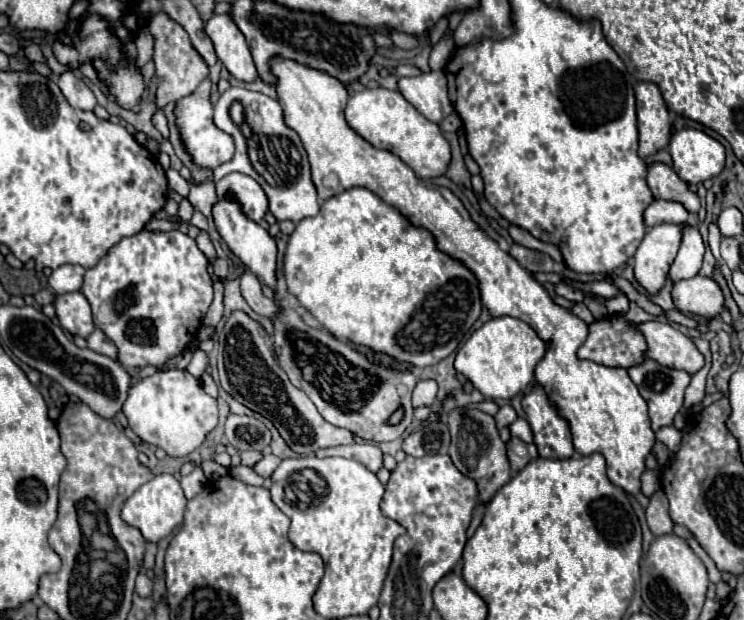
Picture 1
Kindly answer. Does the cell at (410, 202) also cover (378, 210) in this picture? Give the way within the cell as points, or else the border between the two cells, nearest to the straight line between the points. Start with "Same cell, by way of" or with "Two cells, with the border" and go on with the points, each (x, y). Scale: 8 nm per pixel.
Two cells, with the border (363, 188), (367, 188), (367, 190), (379, 196), (385, 204), (396, 208), (413, 226), (422, 228)

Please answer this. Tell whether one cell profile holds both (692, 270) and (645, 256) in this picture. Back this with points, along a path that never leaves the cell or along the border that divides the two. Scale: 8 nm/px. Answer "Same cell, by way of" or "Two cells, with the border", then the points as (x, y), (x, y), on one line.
Two cells, with the border (668, 277), (670, 265), (673, 263), (673, 260), (677, 257), (679, 248), (681, 247), (682, 237), (684, 236), (684, 227), (686, 226)

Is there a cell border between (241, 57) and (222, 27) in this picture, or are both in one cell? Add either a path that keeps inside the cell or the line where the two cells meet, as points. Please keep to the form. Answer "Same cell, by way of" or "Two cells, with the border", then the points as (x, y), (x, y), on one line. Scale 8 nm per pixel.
Same cell, by way of (241, 56)

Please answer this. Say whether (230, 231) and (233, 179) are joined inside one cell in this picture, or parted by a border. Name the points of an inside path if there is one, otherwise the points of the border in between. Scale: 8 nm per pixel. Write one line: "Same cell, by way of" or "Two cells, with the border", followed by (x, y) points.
Two cells, with the border (218, 197), (223, 197), (227, 194), (233, 193), (236, 196), (236, 199), (241, 203), (243, 212), (251, 220), (253, 220), (253, 222), (259, 223)

